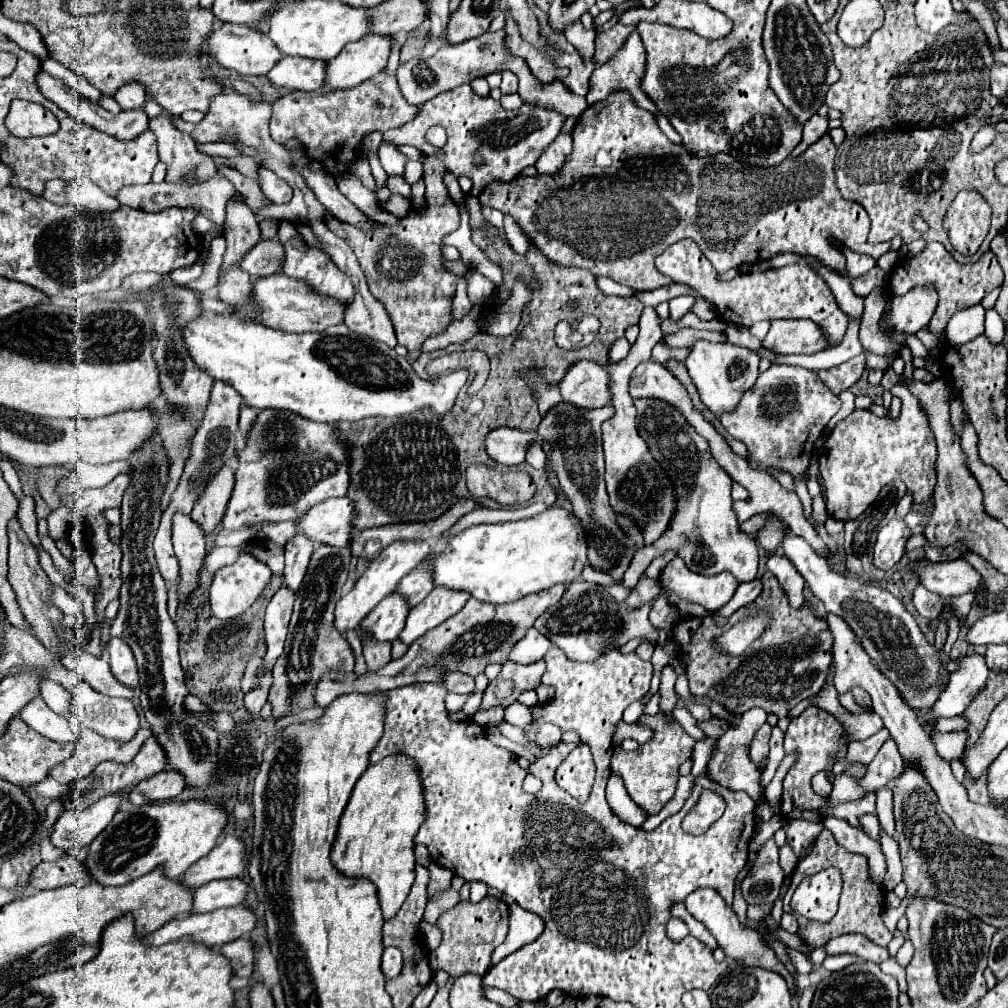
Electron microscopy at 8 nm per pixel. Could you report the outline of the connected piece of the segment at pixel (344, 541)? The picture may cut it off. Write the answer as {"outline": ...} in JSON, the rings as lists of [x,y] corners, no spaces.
{"outline":[[[347,496],[329,498],[313,506],[299,522],[299,530],[319,544],[349,546],[353,538],[353,518],[357,516],[355,502]]]}

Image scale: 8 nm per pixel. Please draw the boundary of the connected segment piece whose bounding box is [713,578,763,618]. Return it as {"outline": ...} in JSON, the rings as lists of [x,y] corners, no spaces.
{"outline":[[[755,578],[753,582],[743,582],[743,584],[739,584],[731,600],[729,600],[723,608],[715,610],[713,616],[729,618],[737,608],[741,608],[741,606],[753,602],[753,600],[759,596],[761,588],[763,588],[763,586],[761,586],[761,580],[759,580],[759,578]]]}

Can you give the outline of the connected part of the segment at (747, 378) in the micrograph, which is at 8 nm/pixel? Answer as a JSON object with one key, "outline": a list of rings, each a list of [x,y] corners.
{"outline":[[[695,340],[695,344],[689,348],[689,356],[685,358],[685,366],[699,390],[699,396],[703,398],[703,404],[713,414],[719,414],[737,406],[739,398],[743,396],[741,388],[751,388],[755,384],[755,378],[759,376],[759,360],[761,356],[755,350],[731,342]]]}

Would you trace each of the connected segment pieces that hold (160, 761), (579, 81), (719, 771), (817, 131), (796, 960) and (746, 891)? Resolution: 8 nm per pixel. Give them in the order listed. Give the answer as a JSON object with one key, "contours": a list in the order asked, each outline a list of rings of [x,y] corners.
{"contours":[[[[153,734],[143,742],[141,750],[129,764],[119,762],[101,762],[95,768],[95,774],[101,778],[101,784],[95,790],[89,790],[93,794],[93,802],[109,792],[127,792],[133,784],[161,772],[167,768],[167,752],[159,744],[159,738]]],[[[575,56],[575,66],[571,66],[571,74],[567,76],[567,86],[575,92],[585,96],[587,88],[589,88],[589,76],[593,72],[593,62],[581,62],[581,56]]],[[[759,708],[747,710],[747,714],[743,714],[737,720],[737,724],[729,726],[729,730],[719,738],[719,750],[715,750],[715,758],[711,758],[711,776],[715,778],[715,782],[719,782],[721,786],[731,788],[731,790],[747,792],[755,800],[755,806],[761,806],[765,802],[765,798],[763,798],[761,774],[759,774],[757,766],[747,758],[747,742],[751,742],[751,738],[755,736],[755,730],[765,720],[767,720],[765,710],[759,710]]],[[[815,114],[813,120],[807,120],[805,122],[805,128],[803,128],[803,140],[799,142],[799,146],[795,146],[795,150],[791,152],[789,158],[801,156],[813,142],[817,142],[829,130],[827,128],[827,122],[829,122],[829,118],[827,116],[819,116],[819,114]]],[[[787,948],[787,956],[791,958],[791,962],[793,962],[793,966],[795,966],[799,989],[803,991],[803,989],[808,987],[808,976],[809,972],[813,970],[813,966],[811,966],[809,958],[803,956],[803,954],[797,952],[797,950],[789,950],[789,948]]],[[[769,838],[755,860],[755,866],[745,876],[741,890],[747,904],[769,904],[779,896],[779,886],[783,882],[783,870],[779,866],[779,848],[773,838]]]]}

